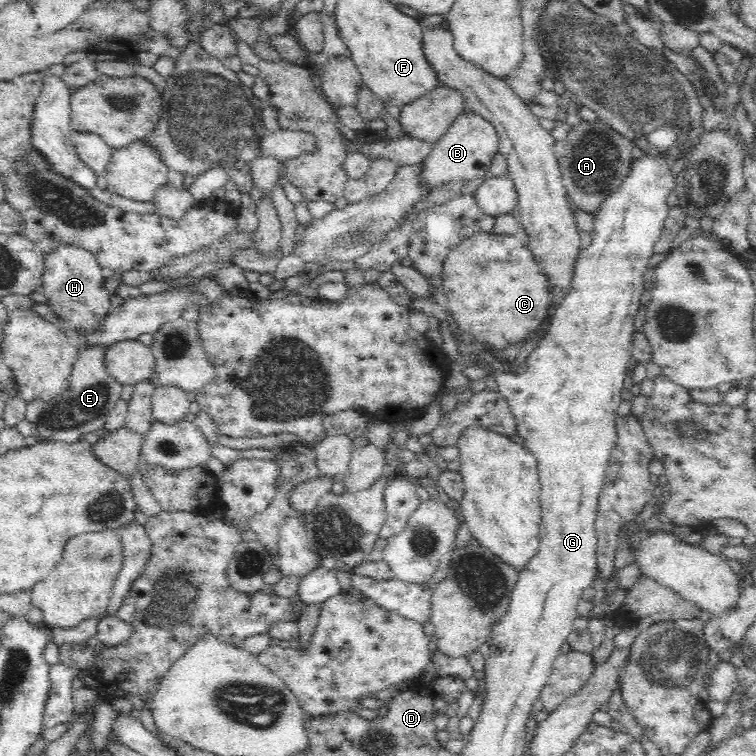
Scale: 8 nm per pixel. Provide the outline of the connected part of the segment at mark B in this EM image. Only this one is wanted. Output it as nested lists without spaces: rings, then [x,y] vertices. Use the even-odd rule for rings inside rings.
[[[463,108],[450,130],[440,137],[432,149],[430,158],[422,164],[426,164],[423,170],[423,180],[431,186],[443,185],[448,180],[467,178],[472,181],[475,178],[489,175],[490,164],[496,153],[499,152],[499,134],[490,118],[486,118],[479,111]]]

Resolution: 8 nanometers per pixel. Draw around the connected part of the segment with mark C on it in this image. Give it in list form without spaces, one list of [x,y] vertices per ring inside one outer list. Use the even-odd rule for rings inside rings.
[[[490,232],[463,238],[446,257],[442,275],[456,324],[495,351],[526,340],[550,315],[548,285],[522,235]]]

